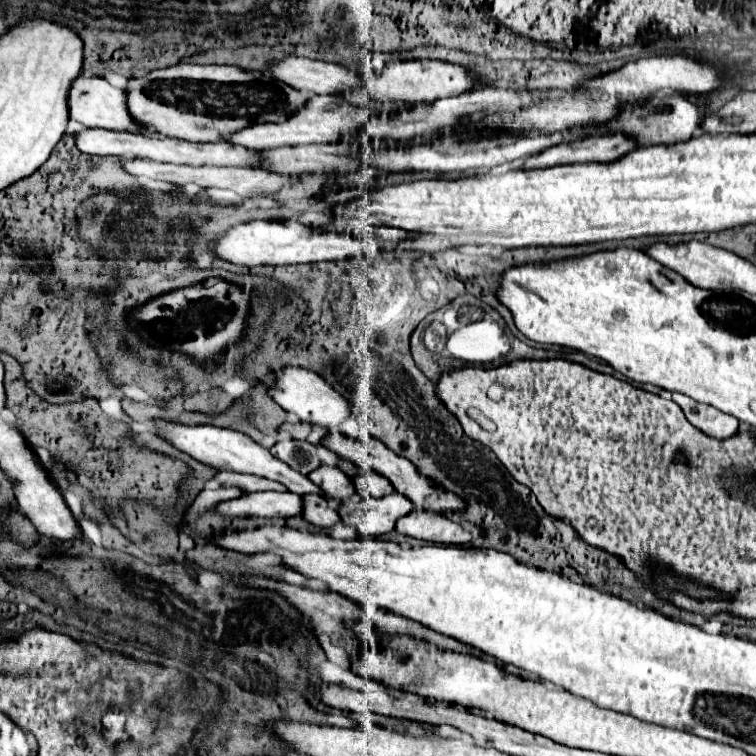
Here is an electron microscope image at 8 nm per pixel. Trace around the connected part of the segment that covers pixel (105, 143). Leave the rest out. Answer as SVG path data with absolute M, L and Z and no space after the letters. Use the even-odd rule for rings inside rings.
M85 129L77 133L77 147L89 155L117 155L117 157L139 157L139 159L153 159L163 163L175 165L191 165L191 167L249 167L249 169L265 169L265 159L261 151L239 147L227 141L219 143L193 143L177 137L163 137L163 135L135 135L125 131L107 131L107 129Z

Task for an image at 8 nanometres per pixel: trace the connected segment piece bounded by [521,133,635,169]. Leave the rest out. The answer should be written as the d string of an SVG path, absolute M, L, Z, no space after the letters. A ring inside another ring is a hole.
M623 133L591 135L587 139L547 147L539 155L527 157L521 169L539 169L563 163L589 163L589 161L605 163L607 159L619 159L619 155L625 155L631 149L635 149L635 143Z

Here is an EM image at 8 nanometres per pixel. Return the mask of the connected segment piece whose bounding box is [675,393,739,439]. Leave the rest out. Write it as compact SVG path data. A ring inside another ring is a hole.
M675 393L675 403L679 403L679 407L683 409L685 417L697 429L705 431L711 437L725 439L725 437L731 437L735 433L735 429L739 429L739 421L733 415L727 415L727 413L723 413L723 411L711 407L711 405L695 403L687 395Z

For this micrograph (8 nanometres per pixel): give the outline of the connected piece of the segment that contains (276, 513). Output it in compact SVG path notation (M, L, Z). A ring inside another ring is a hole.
M261 491L261 493L245 493L231 501L221 501L215 507L217 515L221 517L293 517L301 515L301 495L291 491L275 493L275 491Z

